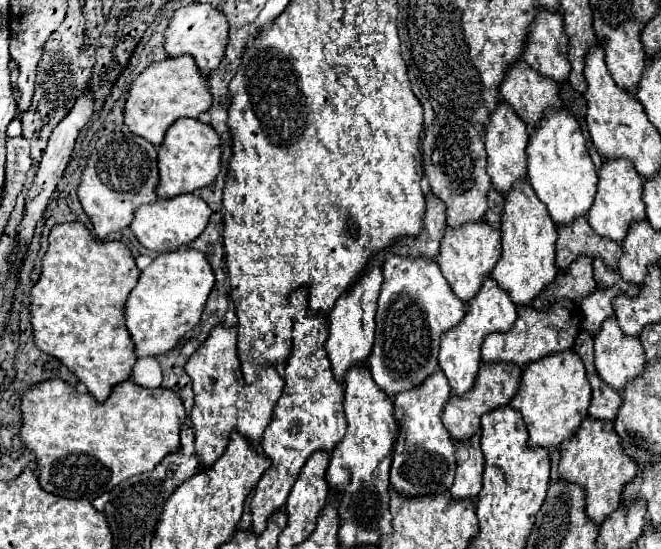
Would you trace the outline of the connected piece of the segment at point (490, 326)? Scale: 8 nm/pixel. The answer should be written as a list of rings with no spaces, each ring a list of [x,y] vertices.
[[[486,278],[484,286],[480,288],[480,294],[476,294],[474,300],[468,302],[464,320],[458,326],[454,326],[452,330],[444,332],[440,338],[438,362],[440,362],[440,370],[448,378],[452,394],[464,396],[466,392],[472,390],[478,370],[480,370],[480,348],[482,348],[484,338],[490,332],[508,332],[514,326],[516,316],[518,316],[518,308],[510,300],[510,296],[496,284],[494,278]]]

